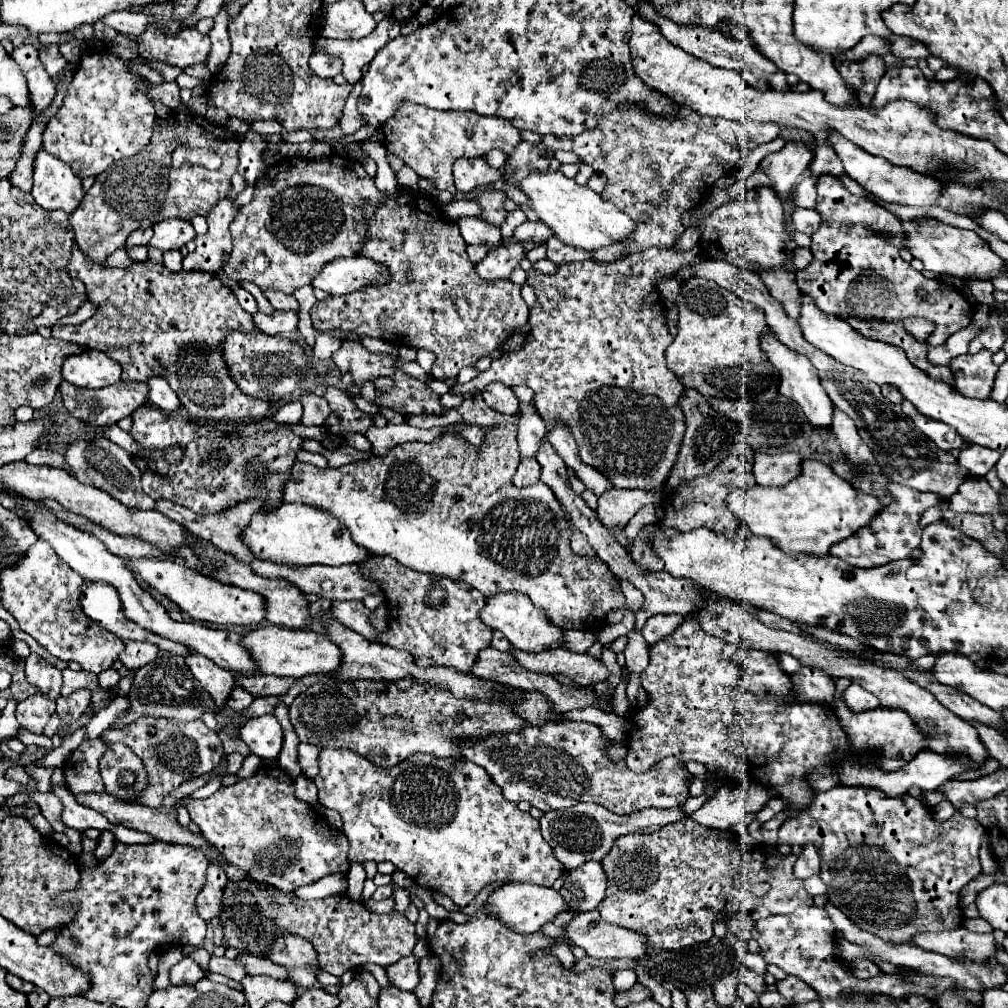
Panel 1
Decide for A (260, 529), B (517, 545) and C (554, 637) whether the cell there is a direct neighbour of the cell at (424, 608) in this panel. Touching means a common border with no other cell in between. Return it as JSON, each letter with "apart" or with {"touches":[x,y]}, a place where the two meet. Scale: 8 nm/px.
{"A":{"touches":[366,558]},"B":{"touches":[431,573]},"C":{"touches":[480,616]}}

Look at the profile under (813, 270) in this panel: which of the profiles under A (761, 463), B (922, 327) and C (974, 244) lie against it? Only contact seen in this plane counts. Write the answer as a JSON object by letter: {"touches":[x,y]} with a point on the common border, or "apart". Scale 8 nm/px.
{"A":"apart","B":{"touches":[911,333]},"C":{"touches":[900,232]}}

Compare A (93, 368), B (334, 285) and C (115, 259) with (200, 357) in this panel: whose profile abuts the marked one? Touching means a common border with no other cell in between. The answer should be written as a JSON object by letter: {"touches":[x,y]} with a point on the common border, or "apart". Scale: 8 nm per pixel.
{"A":{"touches":[109,358]},"B":"apart","C":{"touches":[117,267]}}

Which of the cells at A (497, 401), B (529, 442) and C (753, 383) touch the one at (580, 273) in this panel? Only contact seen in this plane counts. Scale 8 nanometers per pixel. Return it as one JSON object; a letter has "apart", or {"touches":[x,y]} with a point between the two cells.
{"A":{"touches":[495,381]},"B":{"touches":[540,416]},"C":{"touches":[669,368]}}

